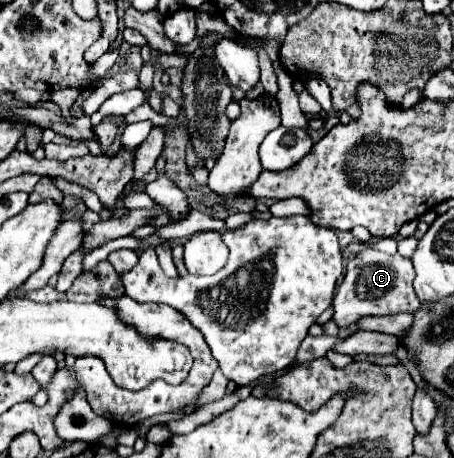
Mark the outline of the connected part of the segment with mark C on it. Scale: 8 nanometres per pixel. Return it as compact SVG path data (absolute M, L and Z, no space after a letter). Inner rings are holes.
M369 250L365 254L357 254L347 264L347 274L333 296L333 322L341 328L355 324L363 316L389 316L399 312L415 312L421 306L413 290L415 270L411 258L401 254L385 254L377 250Z

